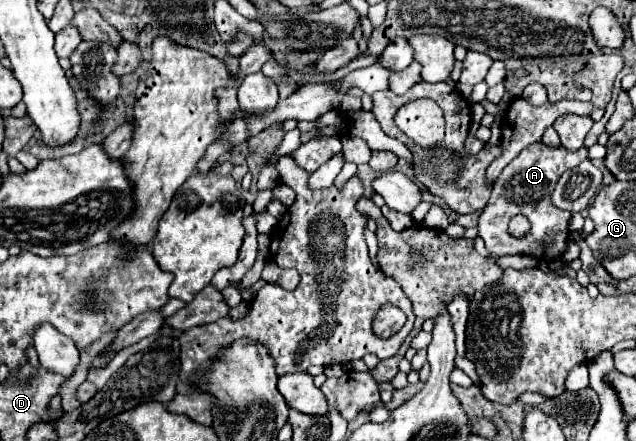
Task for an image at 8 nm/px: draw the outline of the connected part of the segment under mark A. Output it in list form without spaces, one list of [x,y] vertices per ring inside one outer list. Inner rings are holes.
[[[543,141],[531,143],[527,149],[523,149],[497,177],[489,203],[479,215],[479,235],[485,241],[485,247],[491,257],[501,255],[533,255],[541,257],[545,261],[553,261],[563,255],[567,249],[569,239],[569,221],[571,213],[563,209],[555,209],[551,205],[551,189],[555,189],[557,179],[563,171],[577,167],[583,159],[587,159],[587,147],[581,147],[577,151],[567,151],[563,145],[551,147]],[[515,215],[525,215],[531,223],[531,229],[525,237],[513,237],[509,235],[507,227],[509,221]]]

